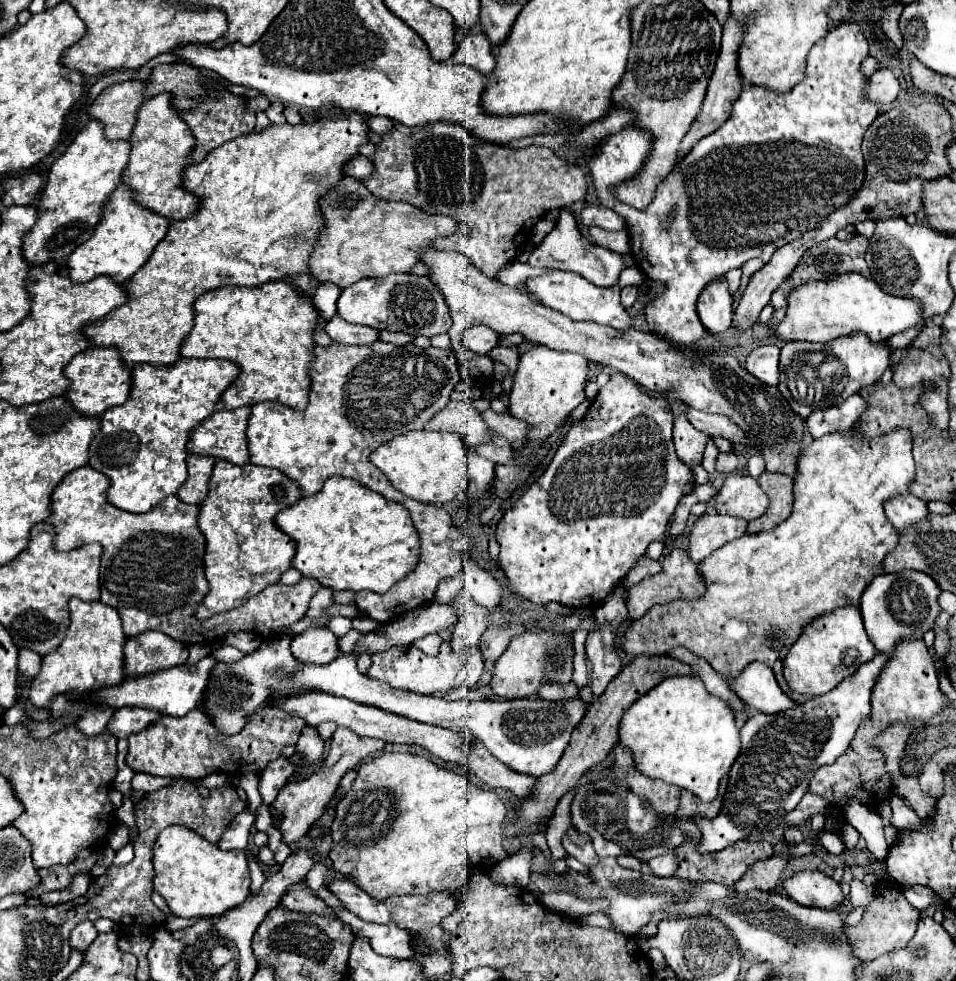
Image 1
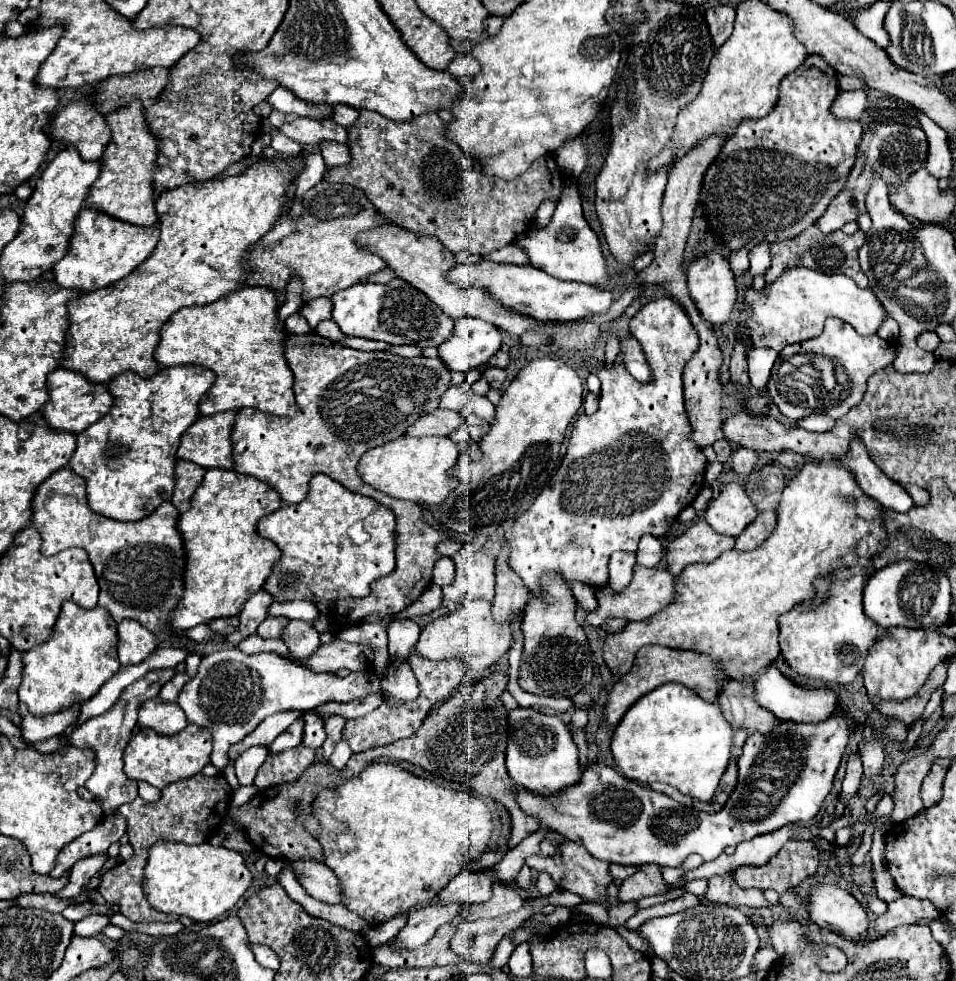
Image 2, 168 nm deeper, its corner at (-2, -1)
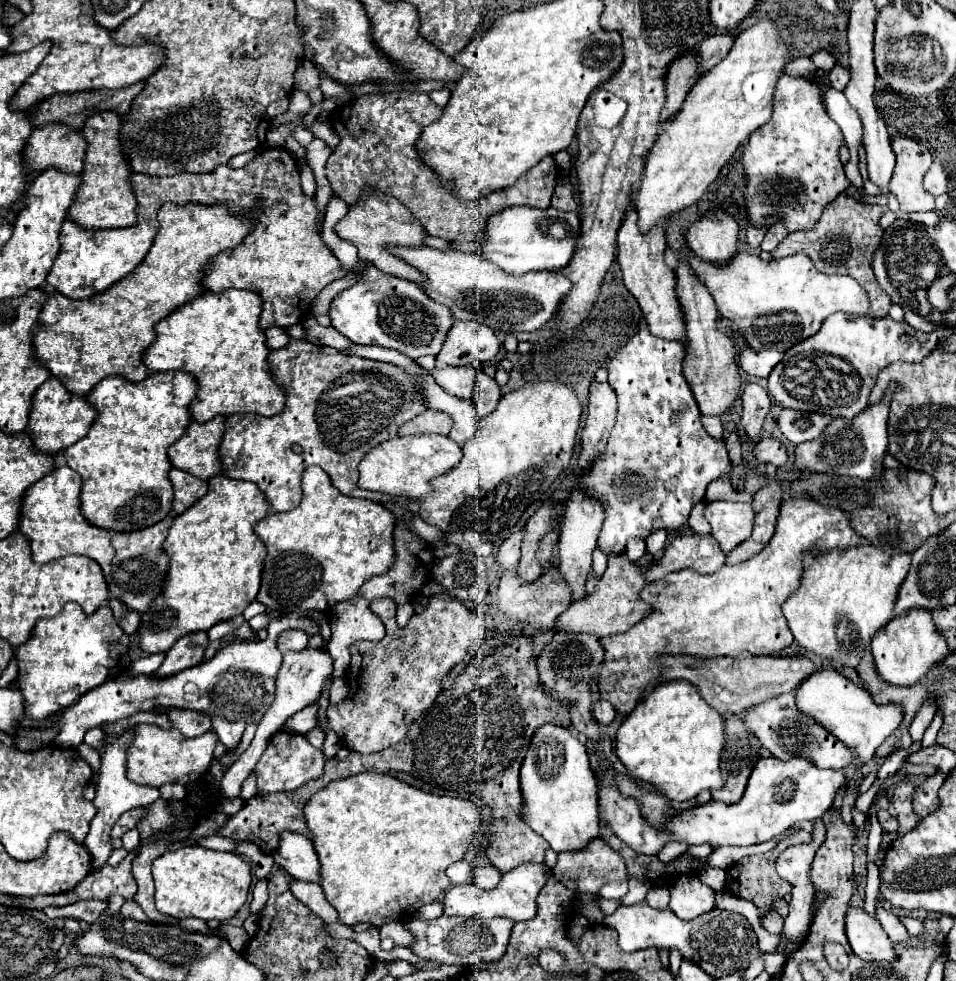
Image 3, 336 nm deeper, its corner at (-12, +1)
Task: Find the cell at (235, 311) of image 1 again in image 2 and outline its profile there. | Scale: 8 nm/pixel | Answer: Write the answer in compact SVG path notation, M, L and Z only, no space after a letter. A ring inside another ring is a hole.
M242 287L202 307L186 307L174 313L160 329L156 363L162 367L200 365L216 375L216 383L204 393L198 415L238 411L252 407L272 415L298 411L292 383L294 377L284 359L284 329L278 325L278 303L266 287Z

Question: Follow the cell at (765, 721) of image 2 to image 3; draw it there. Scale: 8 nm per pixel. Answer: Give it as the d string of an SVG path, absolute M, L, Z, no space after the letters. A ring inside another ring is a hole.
M790 693L772 697L768 701L764 701L762 705L746 709L742 713L742 721L744 721L746 729L774 757L788 759L790 755L804 755L804 757L812 759L816 765L828 767L828 769L842 769L854 759L852 751L844 743L836 741L836 737L832 737L826 729L820 729L820 725L816 725L816 721L810 721L810 717L804 717L804 713L798 713L798 709L794 705L794 697Z

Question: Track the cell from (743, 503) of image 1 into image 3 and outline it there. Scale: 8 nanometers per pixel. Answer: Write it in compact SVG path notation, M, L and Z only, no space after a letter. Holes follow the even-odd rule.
M714 501L706 505L706 517L712 525L712 537L716 537L726 553L752 535L754 509L750 503Z

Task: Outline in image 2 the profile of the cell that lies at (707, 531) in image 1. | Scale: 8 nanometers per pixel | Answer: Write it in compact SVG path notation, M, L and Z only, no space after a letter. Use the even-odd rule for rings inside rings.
M700 519L680 537L670 541L666 553L666 569L678 577L690 563L710 563L718 559L722 553L734 547L734 541L734 537L716 533L712 527L708 527L708 523L704 523L704 519Z

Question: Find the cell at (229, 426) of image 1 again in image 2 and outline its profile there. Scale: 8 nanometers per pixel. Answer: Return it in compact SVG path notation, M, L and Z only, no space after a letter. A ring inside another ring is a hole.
M234 411L198 417L192 427L182 435L176 451L178 459L192 461L204 469L232 469L232 441L230 431L234 425Z

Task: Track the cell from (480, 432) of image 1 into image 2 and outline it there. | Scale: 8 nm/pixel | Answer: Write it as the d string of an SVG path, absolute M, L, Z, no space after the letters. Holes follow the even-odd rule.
M438 409L430 415L424 415L418 419L418 423L412 423L406 429L406 435L410 437L424 437L424 435L450 435L454 429L462 425L462 415L458 411L450 409Z

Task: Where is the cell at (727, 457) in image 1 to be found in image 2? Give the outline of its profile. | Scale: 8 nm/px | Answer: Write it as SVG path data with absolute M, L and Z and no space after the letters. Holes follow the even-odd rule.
M740 447L740 449L732 455L732 469L734 469L736 473L740 473L740 475L748 475L748 473L756 467L758 459L760 459L760 457L758 457L758 451Z

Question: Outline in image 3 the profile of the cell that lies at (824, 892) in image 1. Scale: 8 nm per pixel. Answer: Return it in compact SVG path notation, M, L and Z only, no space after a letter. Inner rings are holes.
M850 905L846 911L846 935L856 957L864 961L894 961L896 951L880 921L862 907Z

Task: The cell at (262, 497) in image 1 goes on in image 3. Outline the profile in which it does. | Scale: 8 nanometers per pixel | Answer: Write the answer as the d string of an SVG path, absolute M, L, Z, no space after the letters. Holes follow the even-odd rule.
M216 475L208 481L208 493L174 519L164 541L164 551L170 555L164 593L142 615L142 629L138 629L142 651L166 653L186 633L208 631L220 621L242 615L256 599L266 547L254 533L254 525L268 515L268 505L256 483Z

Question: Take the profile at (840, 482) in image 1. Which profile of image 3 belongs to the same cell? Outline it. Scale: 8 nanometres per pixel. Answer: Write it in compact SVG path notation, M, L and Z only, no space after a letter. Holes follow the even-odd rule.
M810 495L792 497L782 503L776 533L766 545L764 551L750 557L748 561L736 563L736 565L724 565L712 575L700 575L692 569L670 573L668 577L650 583L642 597L644 601L654 605L654 613L640 623L636 623L626 633L602 637L602 645L606 649L606 661L598 679L600 697L610 701L614 709L622 715L632 713L636 707L640 693L654 681L652 679L652 659L656 659L658 653L686 653L696 657L720 657L720 655L740 655L742 651L748 651L752 655L774 655L792 643L792 633L788 629L786 619L782 613L782 603L796 593L802 573L804 573L804 553L828 553L832 549L846 549L846 547L858 547L862 545L862 537L852 529L848 511L834 507L834 505L822 505L816 503Z

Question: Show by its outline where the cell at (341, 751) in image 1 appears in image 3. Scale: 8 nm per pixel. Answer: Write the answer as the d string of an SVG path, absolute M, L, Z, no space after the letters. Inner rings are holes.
M446 593L434 595L428 607L420 615L412 615L404 629L400 629L396 623L396 605L390 599L376 599L372 603L372 611L376 615L386 615L386 635L382 641L358 641L352 645L352 661L346 675L350 695L340 705L330 705L326 713L328 725L338 733L344 747L360 753L376 753L404 739L416 717L420 717L436 701L442 691L442 681L448 677L448 673L456 665L464 661L468 663L476 657L476 649L486 633L484 619Z

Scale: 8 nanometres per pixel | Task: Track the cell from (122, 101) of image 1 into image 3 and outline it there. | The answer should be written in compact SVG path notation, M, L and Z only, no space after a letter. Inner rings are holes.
M48 123L32 131L32 137L28 139L28 149L24 149L24 161L28 161L30 171L44 171L48 167L56 167L60 171L78 175L84 169L86 149L88 149L88 141L82 135L82 131L72 129L64 123Z

